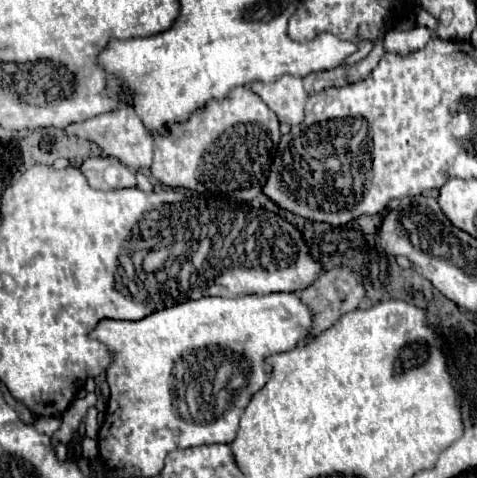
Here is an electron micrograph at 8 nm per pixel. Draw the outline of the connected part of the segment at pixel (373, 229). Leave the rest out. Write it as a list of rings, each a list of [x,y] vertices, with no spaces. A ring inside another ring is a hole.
[[[363,215],[363,217],[359,217],[357,219],[357,223],[359,223],[359,227],[365,231],[365,233],[377,233],[377,229],[379,229],[379,225],[381,225],[381,217],[379,215]]]

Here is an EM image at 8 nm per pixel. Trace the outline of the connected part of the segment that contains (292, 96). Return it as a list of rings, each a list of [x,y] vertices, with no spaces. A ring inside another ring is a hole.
[[[283,75],[273,83],[251,83],[251,91],[255,91],[265,105],[279,117],[279,121],[289,125],[299,125],[303,121],[303,109],[307,103],[307,93],[303,89],[301,77]]]

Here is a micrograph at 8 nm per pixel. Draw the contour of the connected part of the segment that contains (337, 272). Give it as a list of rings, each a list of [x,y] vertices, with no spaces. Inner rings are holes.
[[[335,267],[325,271],[311,287],[307,287],[305,291],[299,293],[299,297],[313,309],[315,313],[315,321],[313,321],[313,331],[311,337],[323,333],[325,329],[329,329],[341,315],[355,311],[361,301],[365,299],[365,287],[363,287],[363,277],[359,277],[359,273],[355,273],[353,269],[347,267]]]

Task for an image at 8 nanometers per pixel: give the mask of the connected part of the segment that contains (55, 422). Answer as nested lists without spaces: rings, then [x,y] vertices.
[[[41,417],[41,419],[35,421],[35,429],[39,429],[39,433],[51,437],[59,429],[61,423],[62,420],[59,417]]]

